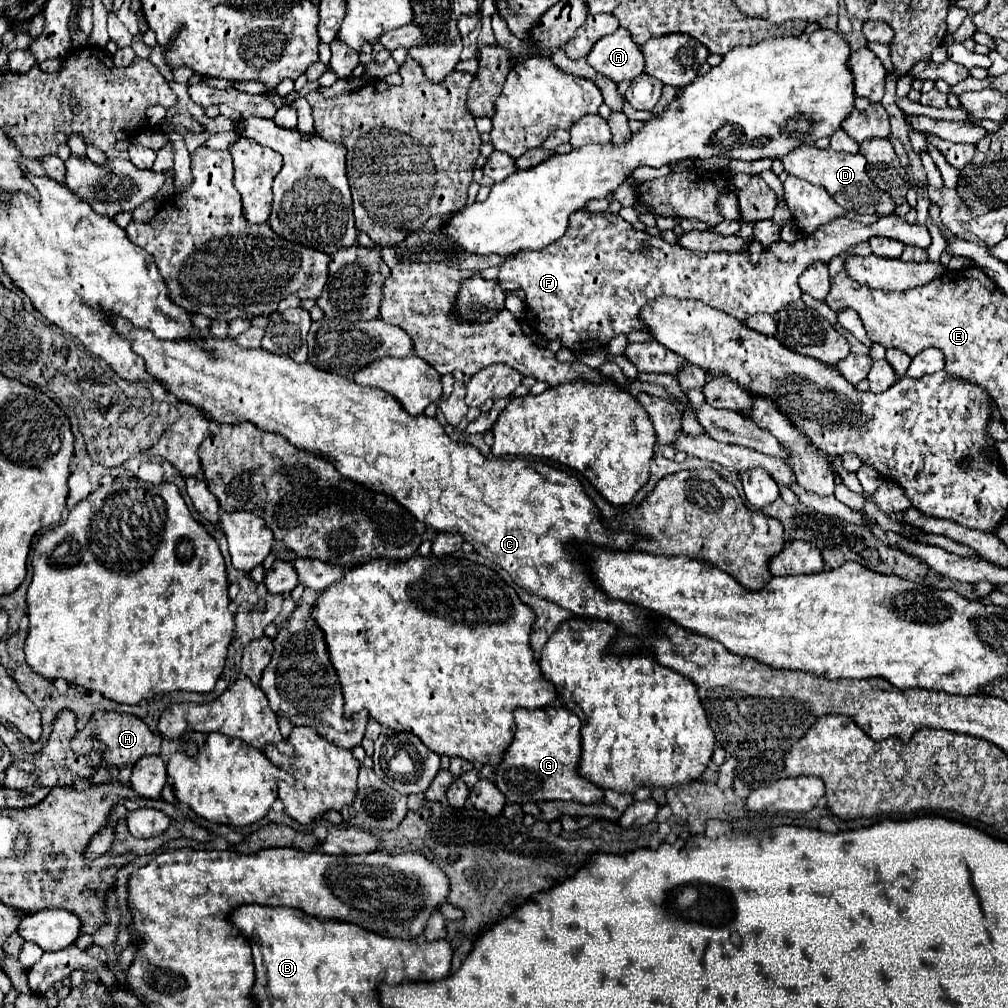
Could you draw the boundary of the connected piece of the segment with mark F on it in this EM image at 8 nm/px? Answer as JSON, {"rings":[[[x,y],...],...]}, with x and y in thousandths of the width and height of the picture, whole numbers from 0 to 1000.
{"rings":[[[577,207],[575,211],[569,211],[569,213],[565,215],[565,221],[563,221],[563,227],[562,227],[560,235],[556,235],[554,239],[550,239],[548,243],[544,243],[544,247],[536,247],[536,249],[524,249],[524,247],[520,247],[520,249],[512,251],[510,255],[504,255],[504,257],[498,261],[498,265],[496,265],[494,279],[510,279],[510,281],[516,283],[516,287],[522,291],[522,297],[520,297],[520,301],[522,301],[522,316],[524,316],[524,320],[526,320],[536,332],[540,332],[544,338],[556,338],[558,344],[567,346],[567,348],[571,348],[571,350],[585,350],[585,348],[591,348],[591,346],[601,344],[603,338],[605,338],[607,334],[611,334],[611,332],[625,332],[625,330],[629,330],[629,328],[639,328],[639,318],[635,318],[635,307],[637,307],[643,299],[649,299],[651,295],[657,295],[657,293],[679,295],[679,297],[683,297],[683,295],[685,295],[685,297],[694,297],[694,299],[698,299],[700,303],[706,303],[706,305],[710,305],[710,307],[714,307],[714,309],[720,309],[722,313],[730,314],[732,318],[740,318],[744,313],[750,313],[750,311],[770,313],[774,307],[780,307],[784,301],[788,301],[788,299],[794,297],[796,287],[792,285],[792,275],[798,271],[798,267],[800,267],[802,263],[806,263],[810,257],[815,257],[817,261],[821,261],[825,255],[835,253],[839,247],[847,245],[847,243],[853,241],[853,239],[861,239],[865,233],[883,235],[883,237],[895,239],[897,243],[911,243],[911,245],[915,245],[915,247],[919,247],[919,245],[923,243],[923,231],[921,231],[919,225],[909,223],[909,221],[903,223],[903,221],[899,221],[899,219],[897,219],[895,215],[891,215],[891,213],[875,215],[875,217],[871,217],[871,219],[865,221],[865,223],[857,223],[857,221],[841,219],[841,217],[829,217],[829,219],[825,219],[825,221],[821,221],[821,223],[810,227],[806,233],[794,233],[794,237],[792,237],[790,241],[786,241],[786,243],[780,243],[780,241],[772,239],[770,243],[762,245],[762,251],[756,251],[756,253],[754,253],[754,259],[752,259],[752,263],[748,265],[748,263],[744,261],[744,257],[742,257],[742,251],[740,251],[740,253],[732,253],[732,251],[690,251],[690,249],[683,249],[683,247],[679,247],[679,245],[675,245],[675,243],[665,243],[665,241],[661,241],[661,239],[655,237],[655,235],[647,235],[647,233],[643,233],[643,231],[639,231],[639,229],[631,229],[631,227],[629,227],[625,221],[621,221],[615,213],[609,213],[609,211],[585,211],[585,209]]]}

